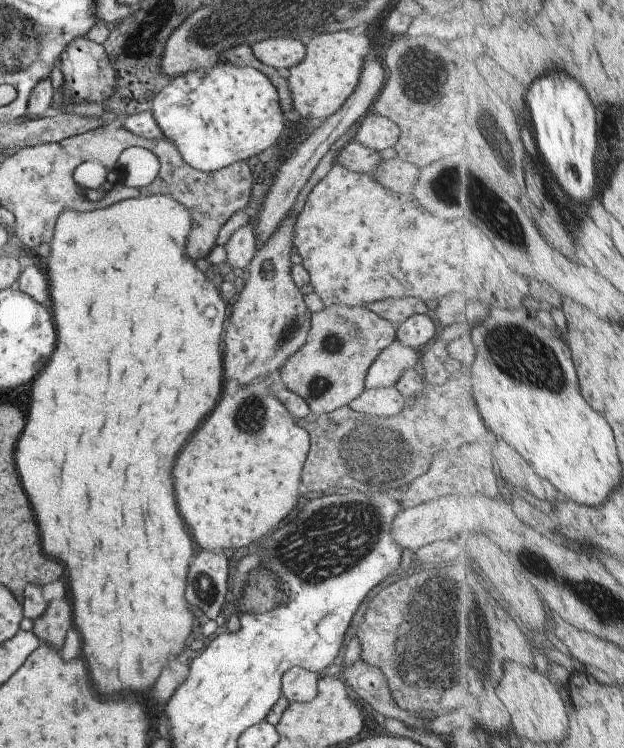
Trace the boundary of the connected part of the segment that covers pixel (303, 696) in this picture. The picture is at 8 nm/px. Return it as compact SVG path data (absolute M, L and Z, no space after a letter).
M304 667L289 669L282 680L282 695L289 703L308 703L317 698L320 674Z

